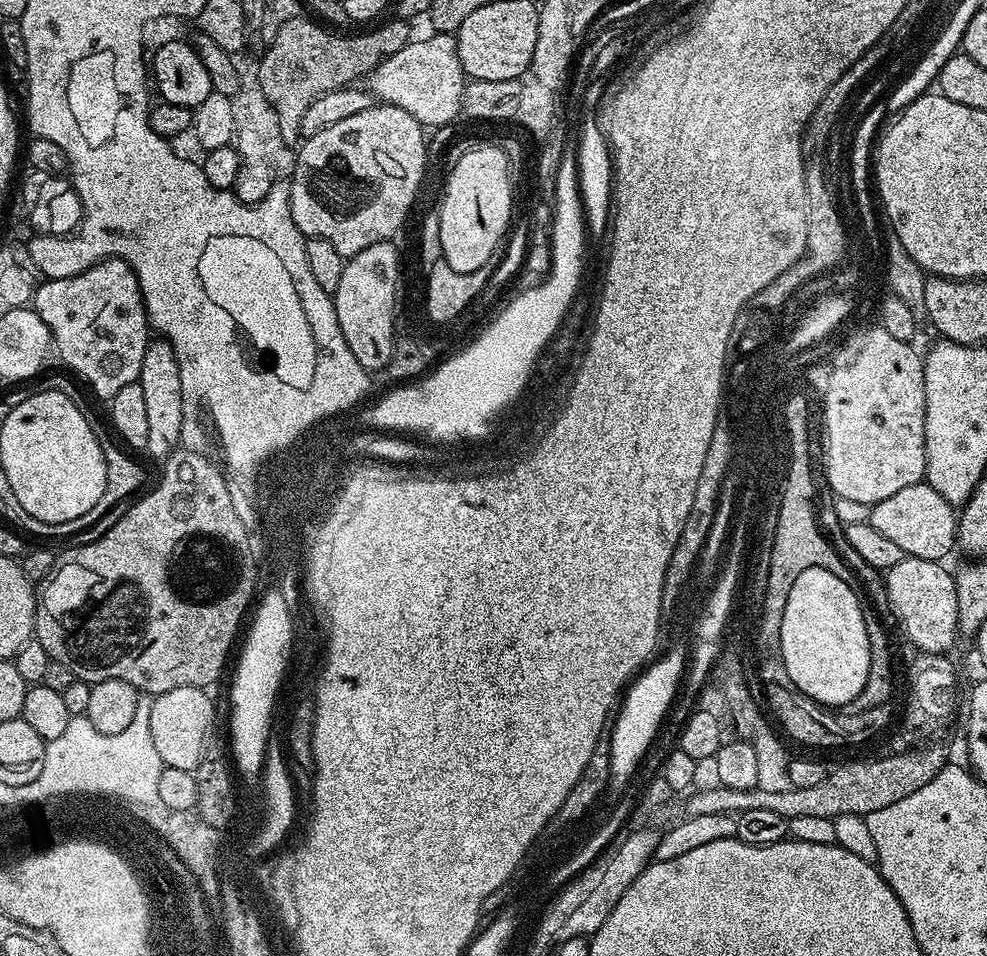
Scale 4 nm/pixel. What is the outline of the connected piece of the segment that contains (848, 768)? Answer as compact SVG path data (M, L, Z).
M916 746L908 750L912 752L884 756L881 760L852 760L849 764L840 764L833 772L831 769L824 775L822 782L805 788L791 787L783 792L773 792L758 787L750 790L730 790L713 786L713 788L704 788L701 792L693 791L684 804L683 815L685 817L702 814L736 816L746 810L771 810L782 814L782 818L788 821L801 817L835 820L842 814L869 816L874 810L882 810L882 806L890 806L890 802L898 802L898 798L906 798L906 794L914 794L914 790L922 790L926 782L930 782L944 769L946 757L943 750L928 747L932 746Z

